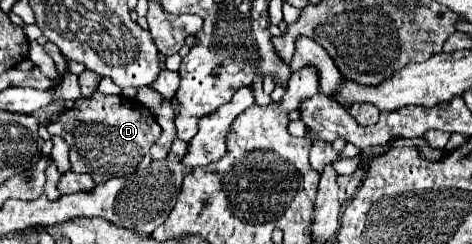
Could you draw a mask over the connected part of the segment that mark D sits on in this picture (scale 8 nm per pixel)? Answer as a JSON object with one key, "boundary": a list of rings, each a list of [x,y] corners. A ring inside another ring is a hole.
{"boundary":[[[95,92],[91,98],[77,98],[75,108],[63,110],[47,130],[69,144],[71,170],[91,174],[97,184],[107,182],[113,176],[133,174],[145,168],[151,162],[149,148],[161,134],[161,126],[151,110],[125,100],[123,96],[107,96],[101,92]]]}

